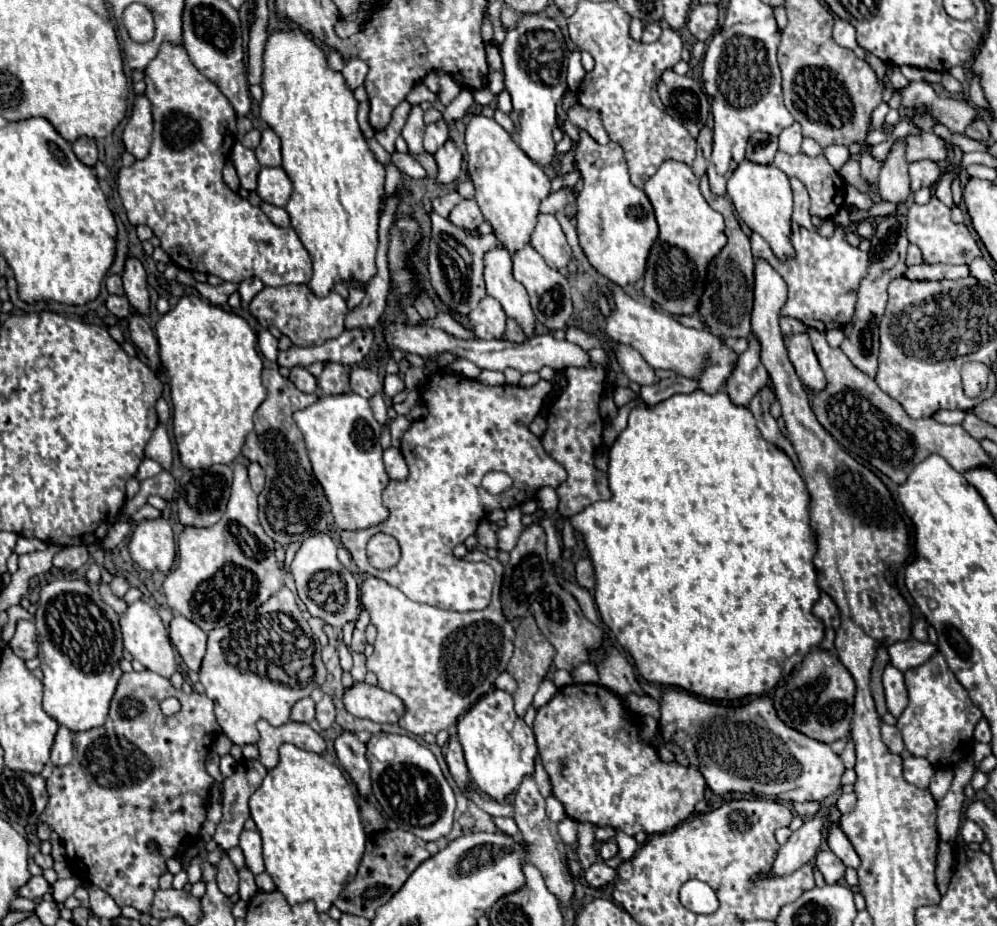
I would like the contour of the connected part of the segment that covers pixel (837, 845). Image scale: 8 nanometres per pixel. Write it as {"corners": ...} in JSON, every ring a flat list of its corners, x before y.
{"corners":[[831,826,827,832,827,846,831,848,831,852,845,864,851,868,859,866,859,856,853,848,853,844,849,842,849,838,843,834,843,830,839,826]]}

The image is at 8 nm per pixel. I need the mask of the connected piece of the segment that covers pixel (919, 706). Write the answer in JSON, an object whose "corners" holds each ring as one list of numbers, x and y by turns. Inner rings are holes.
{"corners":[[937,652,925,664,905,672,905,686,909,692,909,706,897,720,903,732,903,742,909,754,929,760,935,768,953,768,971,754,973,730,981,720,981,710,971,702,967,690,955,680,945,658],[939,664,941,672,933,674,931,666]]}

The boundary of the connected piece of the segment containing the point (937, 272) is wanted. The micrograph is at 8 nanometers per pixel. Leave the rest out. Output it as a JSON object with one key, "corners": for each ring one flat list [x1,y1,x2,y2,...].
{"corners":[[917,264,911,266,905,276,909,280,955,280,969,276,967,266,949,266,949,264]]}

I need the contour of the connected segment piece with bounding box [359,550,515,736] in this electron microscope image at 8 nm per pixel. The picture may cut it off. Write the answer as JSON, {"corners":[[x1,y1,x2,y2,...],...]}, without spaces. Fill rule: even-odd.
{"corners":[[471,550,465,560,471,562,485,562,495,570,495,586,493,586,493,598,491,606,479,612,453,612,453,610,441,610,433,608,429,604,413,602,409,600,401,590,389,586,385,580,369,576,361,584,361,608,369,612,371,624,377,628,377,640,373,644,375,652,367,658,367,668,377,676,379,688,385,692,391,692,399,696,405,702,405,716,399,720,399,726,405,728,411,734,423,736,427,732,437,734,443,728,449,728,457,722,457,716,467,712,483,694,487,694,493,688,495,678,505,672,507,662,513,654,513,638,515,630,505,620,501,602,499,602,499,588,501,588,501,576,503,566,499,560,489,558,481,550]]}

